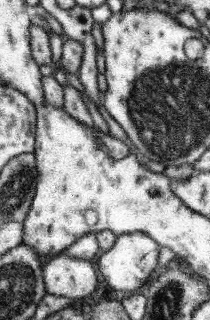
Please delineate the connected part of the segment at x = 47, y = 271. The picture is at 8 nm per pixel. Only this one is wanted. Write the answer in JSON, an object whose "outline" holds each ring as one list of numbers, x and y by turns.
{"outline":[[58,254,45,260,43,273,47,294,80,299,90,296,98,287,94,261]]}

